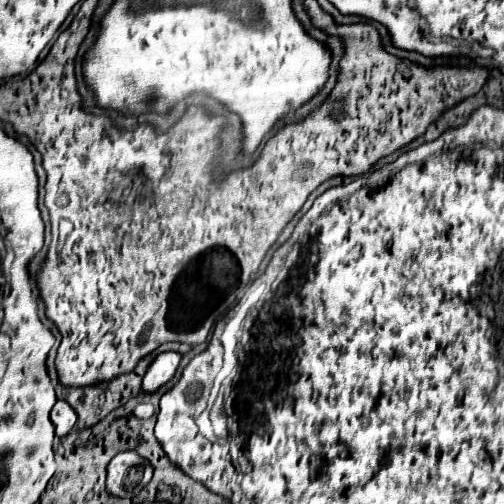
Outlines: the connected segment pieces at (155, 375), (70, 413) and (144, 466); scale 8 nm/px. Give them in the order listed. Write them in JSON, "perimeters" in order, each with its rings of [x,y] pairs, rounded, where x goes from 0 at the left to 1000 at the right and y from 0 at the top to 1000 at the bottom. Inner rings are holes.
{"perimeters":[[[[321,698],[321,702],[313,702],[302,714],[302,722],[298,722],[298,730],[294,730],[294,738],[290,738],[286,754],[282,754],[282,774],[286,778],[306,778],[321,762],[329,762],[345,746],[345,738],[349,738],[349,730],[357,722],[357,710],[361,706],[353,698]]],[[[115,794],[107,802],[99,829],[103,829],[107,845],[111,845],[111,865],[119,865],[119,869],[131,865],[147,849],[147,841],[151,841],[151,817],[127,794]]],[[[238,897],[214,921],[210,968],[222,984],[266,988],[302,952],[302,921],[270,897]]]]}

